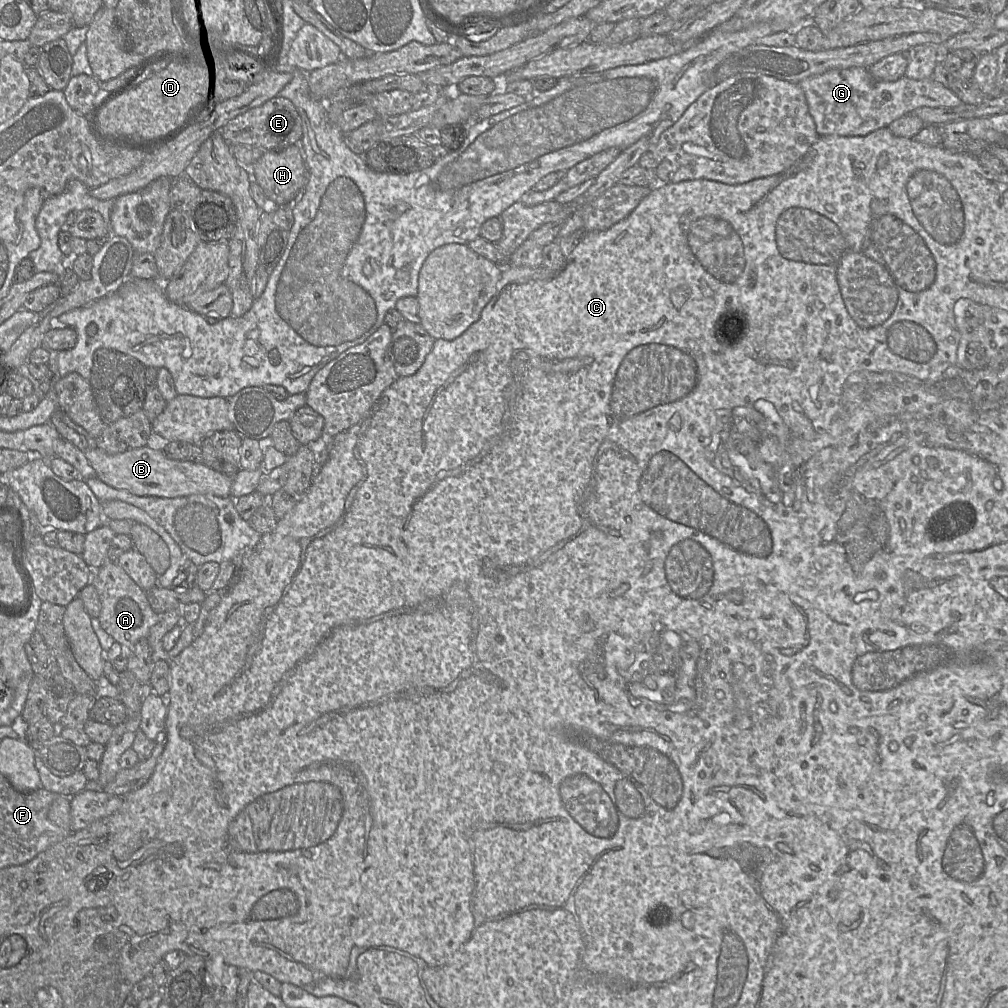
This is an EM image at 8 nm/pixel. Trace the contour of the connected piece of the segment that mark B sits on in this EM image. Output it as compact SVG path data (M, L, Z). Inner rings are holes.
M144 446L129 448L123 453L108 454L100 448L88 447L85 457L96 472L96 477L105 484L126 490L137 496L175 498L192 494L211 494L229 497L233 478L219 473L205 465L189 460L179 461L168 458L164 451Z

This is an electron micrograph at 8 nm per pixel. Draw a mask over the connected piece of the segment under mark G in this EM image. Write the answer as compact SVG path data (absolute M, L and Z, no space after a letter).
M866 67L833 69L821 75L802 80L798 85L802 88L809 112L814 119L816 131L820 136L864 136L882 127L887 127L895 119L910 113L919 107L955 107L962 101L952 90L932 77L915 80L902 76L895 81L875 80Z

